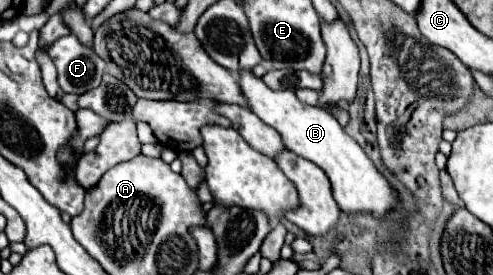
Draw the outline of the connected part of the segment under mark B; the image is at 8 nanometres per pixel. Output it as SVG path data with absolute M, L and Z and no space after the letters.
M240 70L239 88L247 100L247 106L253 114L257 114L267 126L275 128L285 144L285 148L293 150L305 160L317 164L329 178L333 198L343 212L371 212L381 218L397 204L397 194L389 188L387 180L377 172L373 162L367 158L363 148L345 134L333 114L321 110L319 106L309 106L299 102L294 90L270 89L251 70Z

